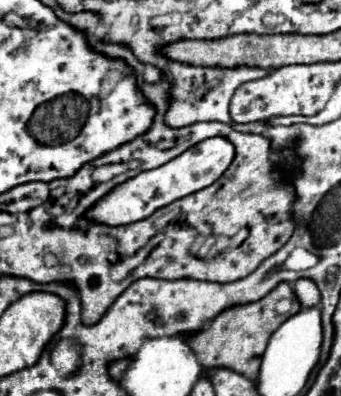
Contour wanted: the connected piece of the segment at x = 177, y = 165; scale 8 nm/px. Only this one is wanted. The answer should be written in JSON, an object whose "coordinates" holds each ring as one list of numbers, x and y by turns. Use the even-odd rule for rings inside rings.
{"coordinates":[[214,136,214,138,202,140,196,146,182,152,178,158,166,162,164,166,142,172,142,174,118,184,110,194,106,194,100,202,96,202,86,212,86,216,92,218,94,222,102,222,108,226,122,226,122,224,132,224,132,222,144,220,144,218,152,216,158,208,164,208,178,198,184,198,192,192,198,192,210,184,214,184,228,170,234,156,236,156,236,148,228,138]]}

